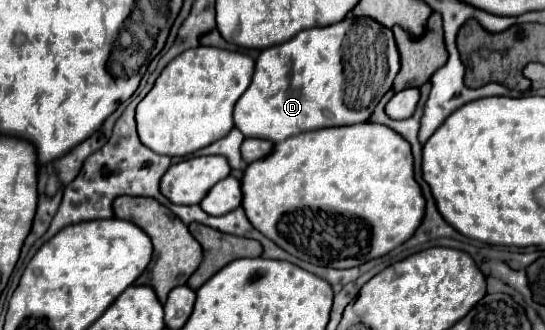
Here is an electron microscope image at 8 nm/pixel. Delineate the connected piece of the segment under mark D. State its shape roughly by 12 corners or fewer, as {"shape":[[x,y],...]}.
{"shape":[[371,18],[260,52],[235,104],[277,144],[367,122],[393,86],[393,32]]}

